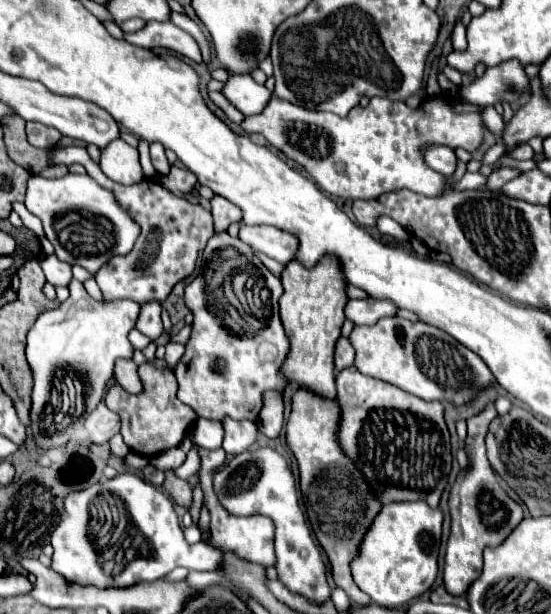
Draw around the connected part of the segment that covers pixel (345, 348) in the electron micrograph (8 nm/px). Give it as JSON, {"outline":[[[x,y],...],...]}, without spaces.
{"outline":[[[340,337],[336,343],[336,351],[334,351],[334,367],[336,371],[342,371],[350,367],[352,363],[354,363],[354,349],[346,337]]]}

